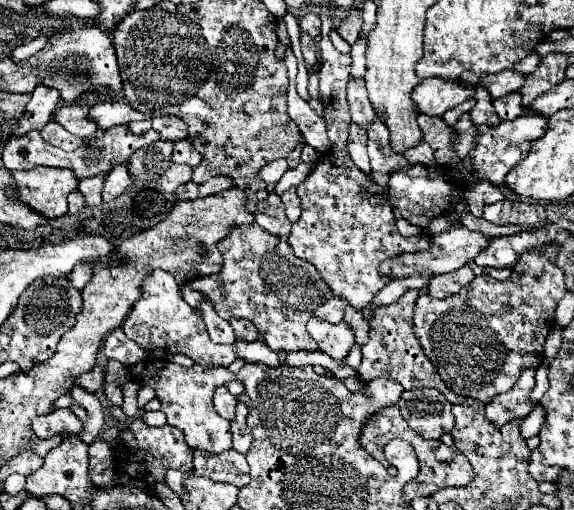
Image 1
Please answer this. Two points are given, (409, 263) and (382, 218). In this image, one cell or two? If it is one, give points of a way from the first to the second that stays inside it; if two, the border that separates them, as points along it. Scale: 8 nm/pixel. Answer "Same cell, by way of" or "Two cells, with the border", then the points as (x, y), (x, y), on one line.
Two cells, with the border (388, 281), (379, 275), (378, 266), (384, 260), (398, 256), (399, 253), (412, 253), (428, 249), (431, 246), (430, 236)

